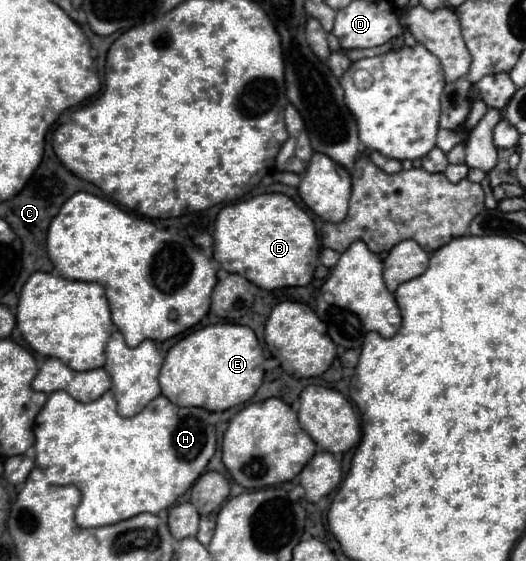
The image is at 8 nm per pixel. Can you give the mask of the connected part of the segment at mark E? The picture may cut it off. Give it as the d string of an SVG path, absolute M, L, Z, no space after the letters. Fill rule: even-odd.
M218 323L182 337L166 355L160 371L162 395L182 407L226 411L254 397L264 377L262 347L250 327Z

